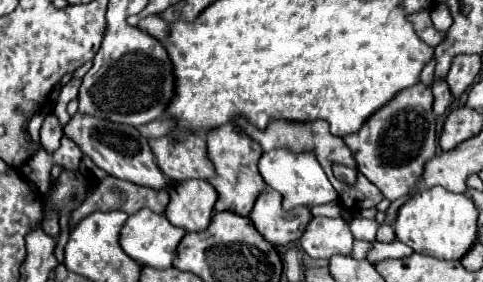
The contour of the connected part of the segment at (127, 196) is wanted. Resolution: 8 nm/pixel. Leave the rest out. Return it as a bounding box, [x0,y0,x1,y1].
[69,176,169,230]

